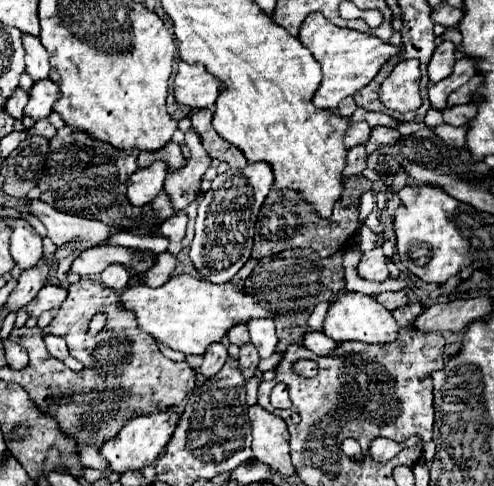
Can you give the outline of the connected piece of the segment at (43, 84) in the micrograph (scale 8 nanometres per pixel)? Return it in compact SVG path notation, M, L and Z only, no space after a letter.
M51 80L35 82L29 92L29 102L25 106L25 114L31 116L33 120L47 118L51 114L55 100L59 98L57 94L59 94L59 88Z

